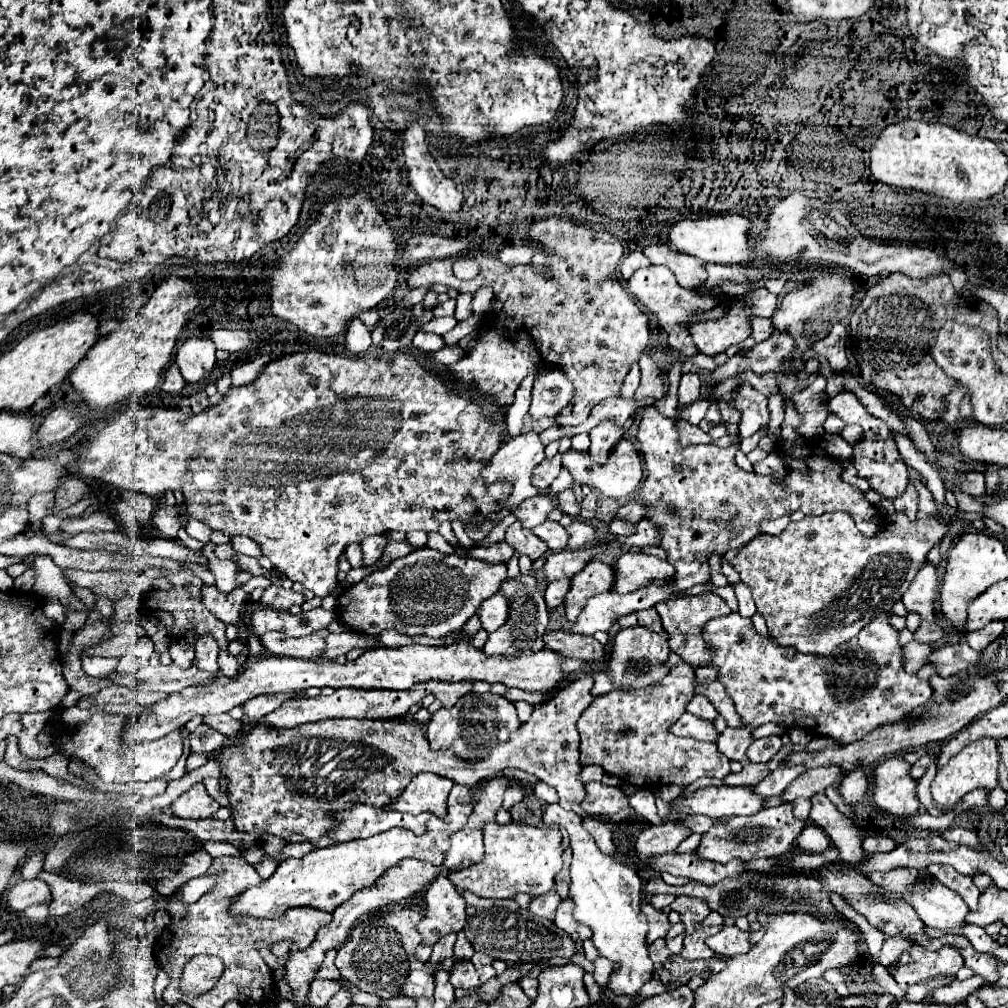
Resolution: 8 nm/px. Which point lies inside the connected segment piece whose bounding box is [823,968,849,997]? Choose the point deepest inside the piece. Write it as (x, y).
(833, 976)

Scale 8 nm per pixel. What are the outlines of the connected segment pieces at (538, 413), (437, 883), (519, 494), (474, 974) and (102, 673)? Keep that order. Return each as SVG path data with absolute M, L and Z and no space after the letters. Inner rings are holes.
M542 368L534 380L532 404L528 412L530 418L558 418L560 412L572 402L574 392L574 384L564 372L558 368Z
M442 872L426 892L426 916L416 924L422 944L434 946L442 936L458 932L466 924L466 902Z
M530 430L514 436L504 448L492 458L492 464L484 468L484 480L512 480L514 492L508 498L506 508L518 506L522 500L540 496L540 490L531 484L531 474L528 469L533 469L545 459L545 446L540 442L540 434Z
M454 960L450 982L456 988L474 988L474 986L484 984L492 976L496 976L496 970L492 966L482 966L476 970L470 960Z
M82 656L82 670L94 678L106 678L116 668L116 658Z

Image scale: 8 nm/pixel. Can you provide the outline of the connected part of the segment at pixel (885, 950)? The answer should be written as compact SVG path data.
M902 936L886 938L886 940L884 940L884 946L882 946L882 950L880 950L880 956L878 956L878 958L870 958L870 960L890 966L890 964L896 962L896 960L900 958L900 954L904 954L912 944L914 944L914 942L912 942L910 938L902 938Z

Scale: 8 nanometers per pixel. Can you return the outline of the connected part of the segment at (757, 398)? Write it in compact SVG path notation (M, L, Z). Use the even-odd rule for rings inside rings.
M740 384L734 388L732 406L742 414L740 418L740 436L752 436L756 430L768 424L768 400L764 394L754 390L750 384Z

